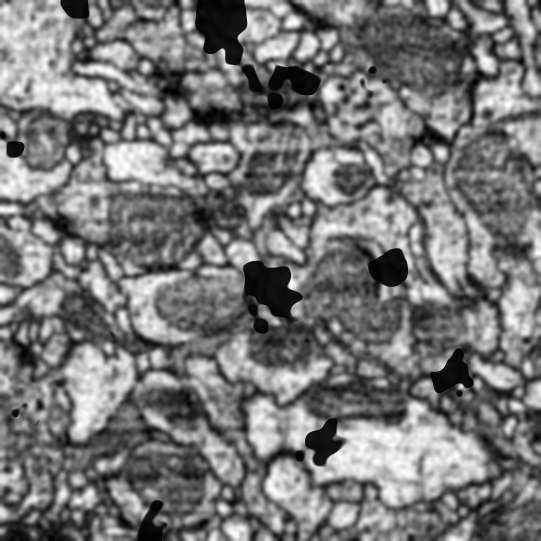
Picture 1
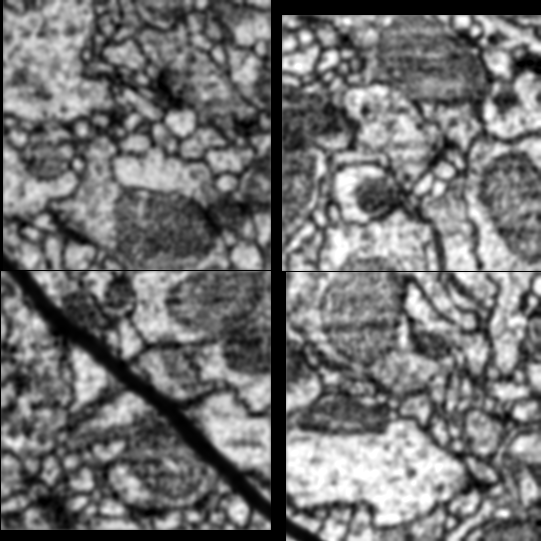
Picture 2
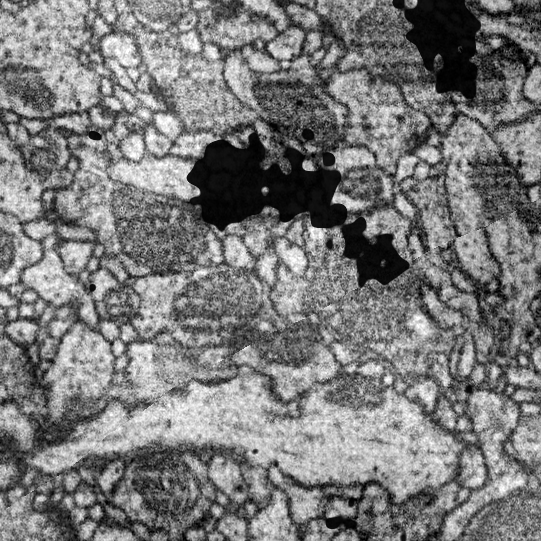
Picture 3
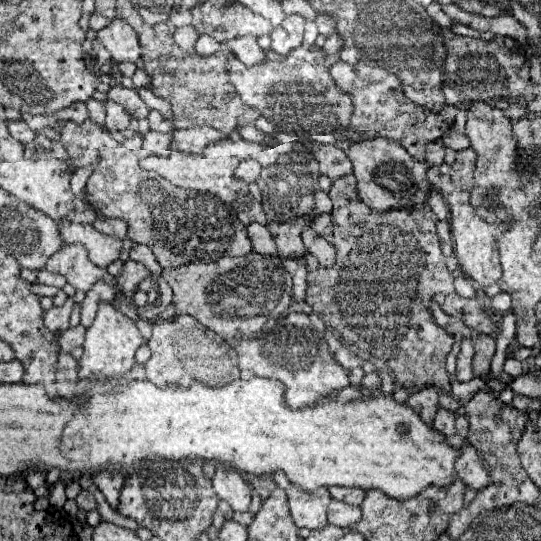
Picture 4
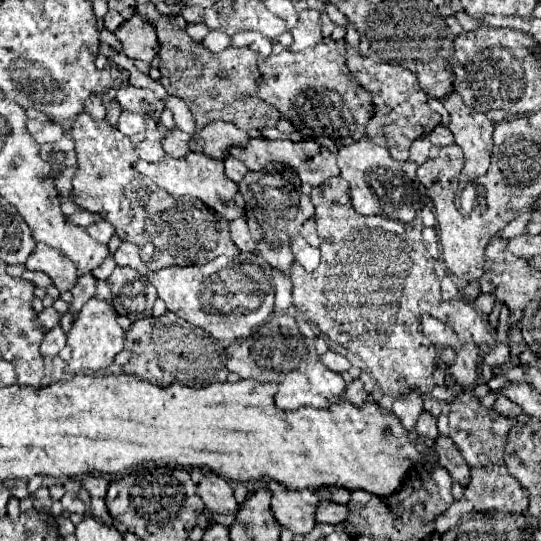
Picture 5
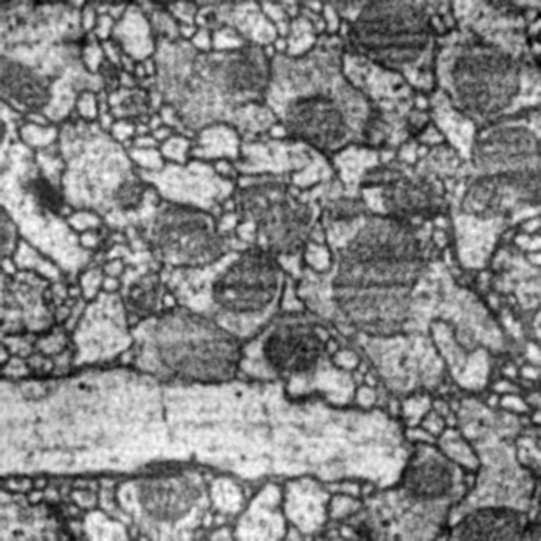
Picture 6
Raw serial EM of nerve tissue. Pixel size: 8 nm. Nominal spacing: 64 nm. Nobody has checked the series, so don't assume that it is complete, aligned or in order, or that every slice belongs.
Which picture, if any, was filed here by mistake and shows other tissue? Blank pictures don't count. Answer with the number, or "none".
none

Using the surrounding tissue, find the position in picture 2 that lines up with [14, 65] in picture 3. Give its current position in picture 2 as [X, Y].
[19, 69]

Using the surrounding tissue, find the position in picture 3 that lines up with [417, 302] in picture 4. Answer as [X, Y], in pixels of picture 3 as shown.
[415, 297]

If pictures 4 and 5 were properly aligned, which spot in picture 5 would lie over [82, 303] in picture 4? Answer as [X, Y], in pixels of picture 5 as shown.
[67, 305]

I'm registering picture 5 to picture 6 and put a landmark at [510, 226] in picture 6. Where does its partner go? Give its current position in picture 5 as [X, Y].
[501, 229]

